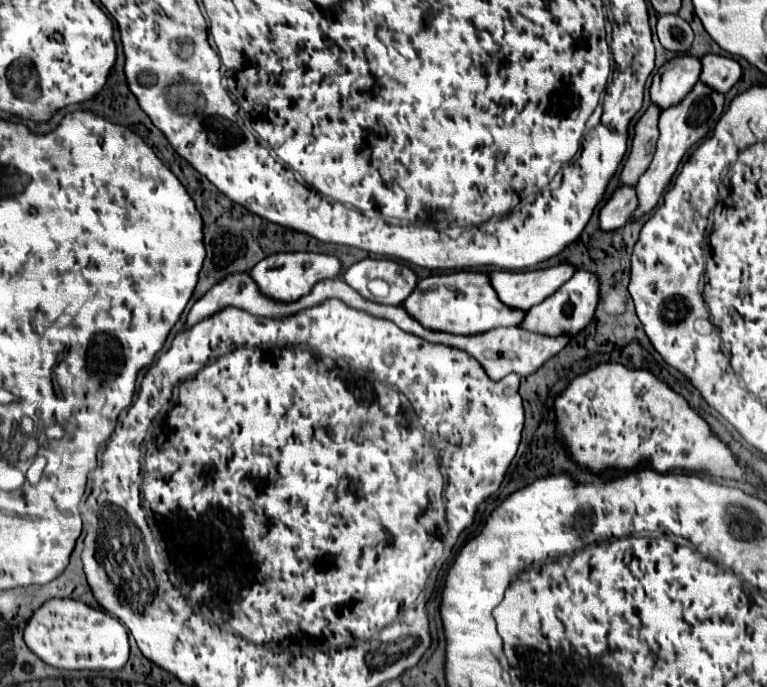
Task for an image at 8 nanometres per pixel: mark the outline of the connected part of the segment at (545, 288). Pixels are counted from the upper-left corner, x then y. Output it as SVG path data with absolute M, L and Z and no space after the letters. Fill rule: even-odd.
M558 264L552 268L530 270L530 272L490 272L490 282L498 298L510 308L528 310L548 298L556 288L568 282L576 272L572 264Z

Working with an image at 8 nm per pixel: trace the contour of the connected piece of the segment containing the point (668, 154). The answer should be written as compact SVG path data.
M696 82L696 88L692 88L692 92L688 92L688 96L684 96L684 100L680 100L680 104L672 104L672 108L666 108L662 114L660 114L660 122L658 122L658 128L660 128L660 138L658 138L658 144L656 144L656 154L654 154L654 160L652 164L648 166L648 170L640 176L638 184L636 184L636 190L638 190L638 210L634 212L632 220L638 220L642 214L650 212L664 188L668 186L670 178L674 176L682 156L702 138L706 138L710 134L710 130L716 126L716 122L720 120L724 112L724 94Z

